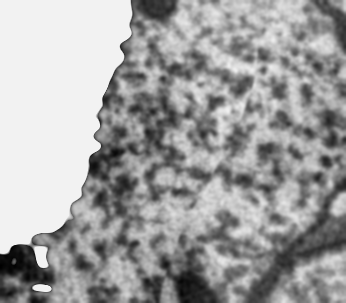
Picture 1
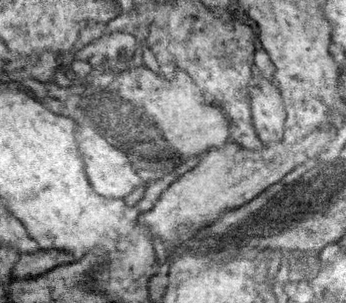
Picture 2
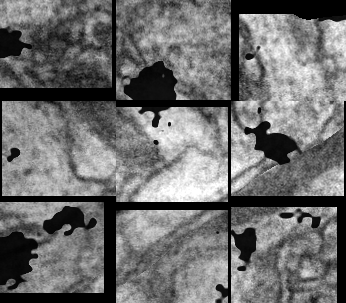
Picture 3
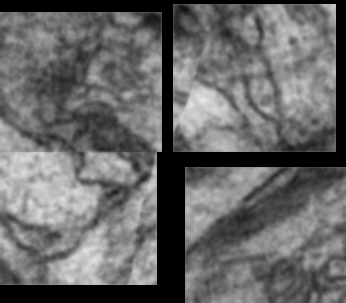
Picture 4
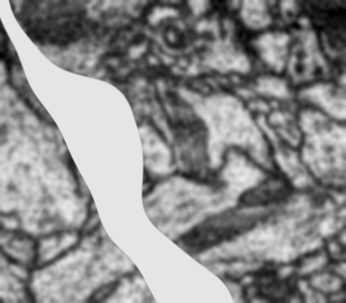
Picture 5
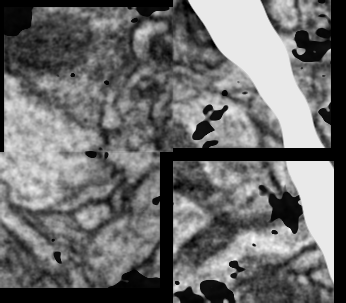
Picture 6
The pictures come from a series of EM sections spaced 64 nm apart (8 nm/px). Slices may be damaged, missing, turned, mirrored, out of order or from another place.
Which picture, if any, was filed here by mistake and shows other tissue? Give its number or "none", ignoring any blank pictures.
1

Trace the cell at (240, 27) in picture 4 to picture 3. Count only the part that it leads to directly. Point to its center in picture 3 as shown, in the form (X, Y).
(253, 69)

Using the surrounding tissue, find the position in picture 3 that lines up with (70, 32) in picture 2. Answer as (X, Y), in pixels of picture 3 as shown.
(47, 8)

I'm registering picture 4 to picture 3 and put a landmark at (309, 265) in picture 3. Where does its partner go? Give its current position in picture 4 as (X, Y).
(334, 265)

